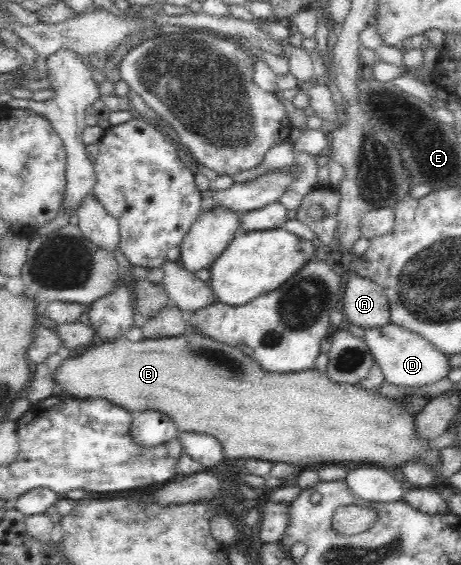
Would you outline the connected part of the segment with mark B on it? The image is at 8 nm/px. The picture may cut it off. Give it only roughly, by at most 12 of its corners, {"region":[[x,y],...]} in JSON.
{"region":[[201,337],[93,345],[60,394],[158,411],[224,458],[413,457],[401,400]]}

